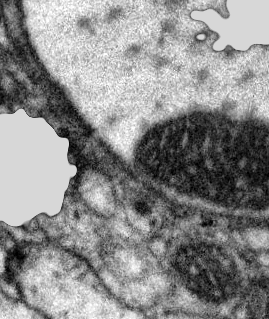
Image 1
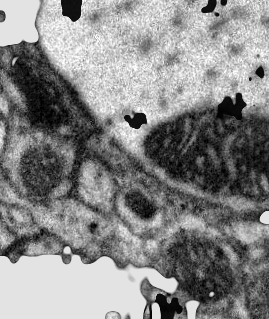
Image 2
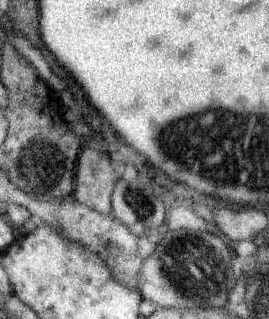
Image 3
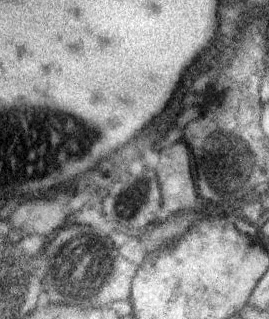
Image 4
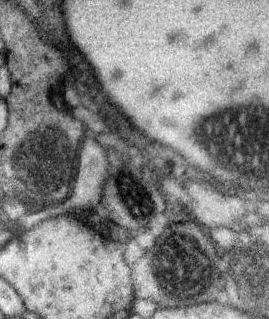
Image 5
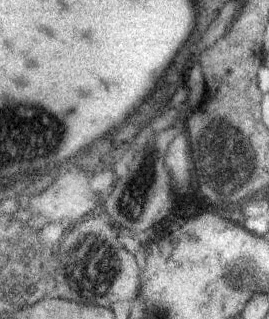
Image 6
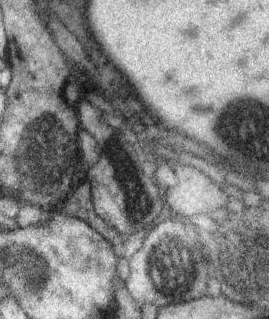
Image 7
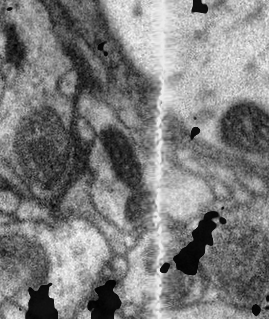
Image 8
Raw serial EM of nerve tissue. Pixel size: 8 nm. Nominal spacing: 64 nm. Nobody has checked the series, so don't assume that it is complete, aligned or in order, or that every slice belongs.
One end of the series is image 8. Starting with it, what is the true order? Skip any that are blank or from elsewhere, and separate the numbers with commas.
8, 7, 6, 5, 4, 3, 2, 1

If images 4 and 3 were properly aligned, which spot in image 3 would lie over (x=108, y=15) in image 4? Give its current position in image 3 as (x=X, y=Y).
(x=160, y=15)

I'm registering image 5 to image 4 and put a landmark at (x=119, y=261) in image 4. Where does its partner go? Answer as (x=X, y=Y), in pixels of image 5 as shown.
(x=149, y=261)

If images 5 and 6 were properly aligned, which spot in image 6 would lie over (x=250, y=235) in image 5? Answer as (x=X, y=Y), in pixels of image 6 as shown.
(x=18, y=235)

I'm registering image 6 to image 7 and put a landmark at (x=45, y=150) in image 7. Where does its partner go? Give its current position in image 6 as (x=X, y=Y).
(x=223, y=150)

